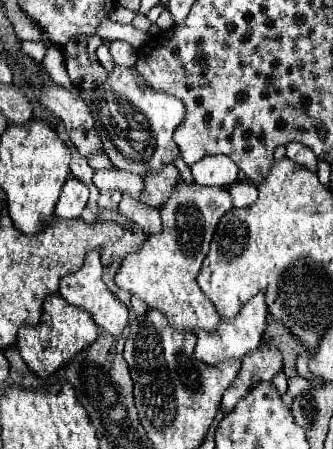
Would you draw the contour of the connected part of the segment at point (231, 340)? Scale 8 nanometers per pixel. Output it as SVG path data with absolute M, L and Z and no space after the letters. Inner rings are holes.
M258 292L248 304L242 306L242 310L238 312L238 316L230 322L220 322L218 330L208 334L208 332L196 332L198 344L194 350L194 356L206 364L220 364L226 360L242 360L246 354L256 352L262 344L262 334L266 328L266 316L268 316L268 308L264 302L264 292Z

